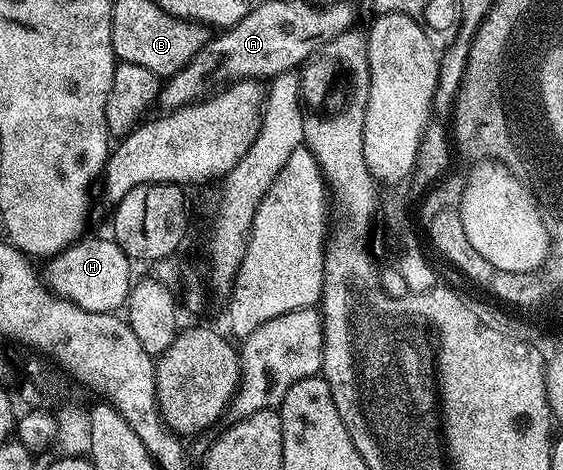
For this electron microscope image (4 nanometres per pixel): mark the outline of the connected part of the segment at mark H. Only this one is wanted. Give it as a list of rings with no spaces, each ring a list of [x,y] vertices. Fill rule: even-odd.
[[[90,236],[77,240],[51,257],[42,269],[42,280],[57,296],[77,304],[82,310],[119,313],[127,305],[134,285],[133,261],[116,245],[115,240]]]

